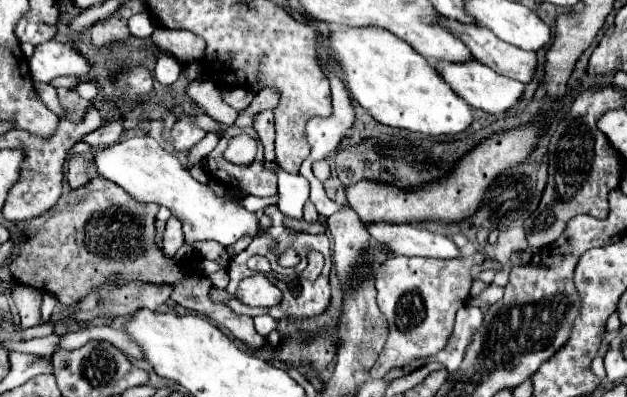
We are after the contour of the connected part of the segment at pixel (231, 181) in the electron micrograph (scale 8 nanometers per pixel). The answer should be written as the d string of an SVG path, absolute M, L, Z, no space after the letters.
M230 127L222 133L220 137L220 143L218 147L206 155L206 167L208 169L214 169L212 175L214 179L218 179L220 183L224 183L226 187L230 189L238 189L246 195L254 195L254 197L268 197L268 195L274 195L278 191L276 187L276 175L266 169L266 161L264 161L264 149L258 145L258 155L256 155L256 161L250 165L250 167L238 167L238 165L232 165L228 163L222 153L228 145L228 139L234 137L234 135L240 135L240 133L248 133L250 137L256 135L256 131L252 127Z

